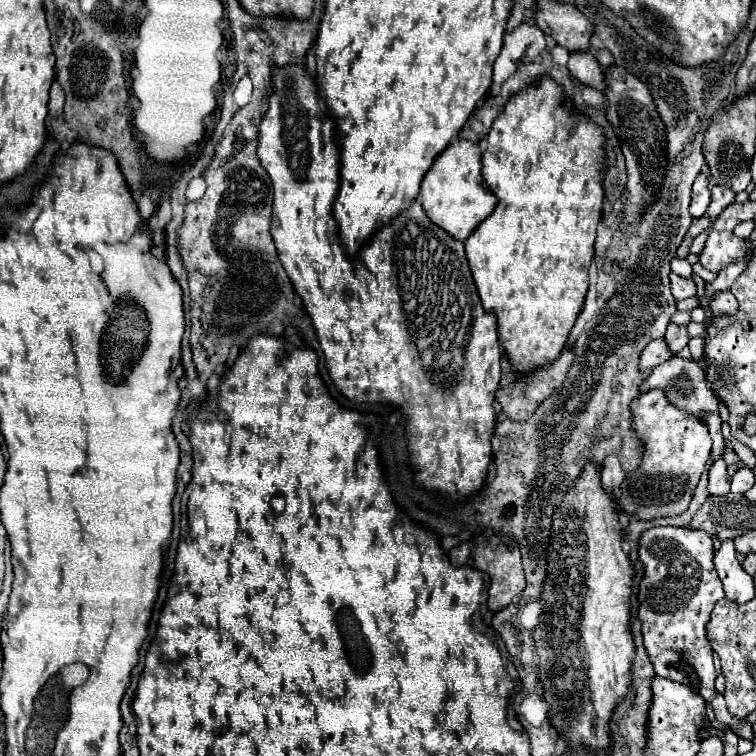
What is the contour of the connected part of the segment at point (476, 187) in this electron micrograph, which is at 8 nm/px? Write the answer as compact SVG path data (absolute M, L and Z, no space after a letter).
M457 140L449 144L433 162L429 172L421 182L421 202L439 228L455 236L457 240L467 240L469 234L493 212L497 198L485 186L481 178L481 148L471 140Z

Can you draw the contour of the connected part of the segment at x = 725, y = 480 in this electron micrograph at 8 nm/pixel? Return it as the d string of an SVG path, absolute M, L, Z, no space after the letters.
M717 460L709 468L709 494L713 496L723 496L729 492L729 474L727 474L727 464L723 460Z

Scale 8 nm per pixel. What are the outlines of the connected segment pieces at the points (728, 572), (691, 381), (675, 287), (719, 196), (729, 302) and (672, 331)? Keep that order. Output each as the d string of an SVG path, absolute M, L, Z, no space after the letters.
M727 540L721 544L721 548L715 552L715 570L723 582L725 598L735 600L739 604L749 602L753 598L753 578L741 568L735 556L733 542Z
M677 355L672 356L667 361L659 364L657 368L651 370L651 374L643 380L641 392L649 392L653 388L661 388L667 396L667 400L679 408L681 412L687 412L691 416L697 416L699 420L705 420L705 414L719 414L719 400L711 392L703 368L691 359L682 359Z
M671 274L671 292L675 300L685 300L695 296L695 282L691 278L681 278L677 274Z
M713 186L711 192L713 192L713 196L711 196L711 206L709 206L707 214L709 214L711 222L713 222L729 204L733 204L735 192L731 192L729 188L723 188L723 186Z
M729 290L716 293L710 301L709 309L715 316L735 315L738 311L738 302Z
M669 324L667 332L665 332L665 342L669 346L669 350L673 354L677 354L679 350L683 350L689 342L689 334L685 330L685 326L677 326L677 324Z

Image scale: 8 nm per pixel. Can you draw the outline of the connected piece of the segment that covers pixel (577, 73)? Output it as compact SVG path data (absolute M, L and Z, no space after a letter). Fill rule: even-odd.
M575 52L575 54L571 54L567 68L571 70L571 74L579 82L583 82L583 84L587 84L587 86L591 86L591 88L595 88L599 92L605 92L605 88L607 88L605 72L599 66L599 62L593 58L591 52L583 52L583 54Z

